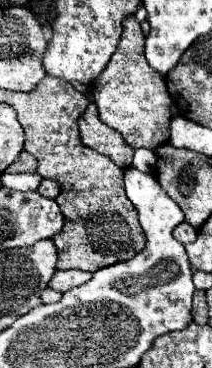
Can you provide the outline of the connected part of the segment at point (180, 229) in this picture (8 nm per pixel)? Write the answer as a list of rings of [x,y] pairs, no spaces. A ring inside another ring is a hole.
[[[182,221],[176,229],[174,229],[174,237],[180,241],[180,243],[192,243],[194,239],[196,239],[196,229],[190,225],[190,223],[186,223],[186,221]]]

